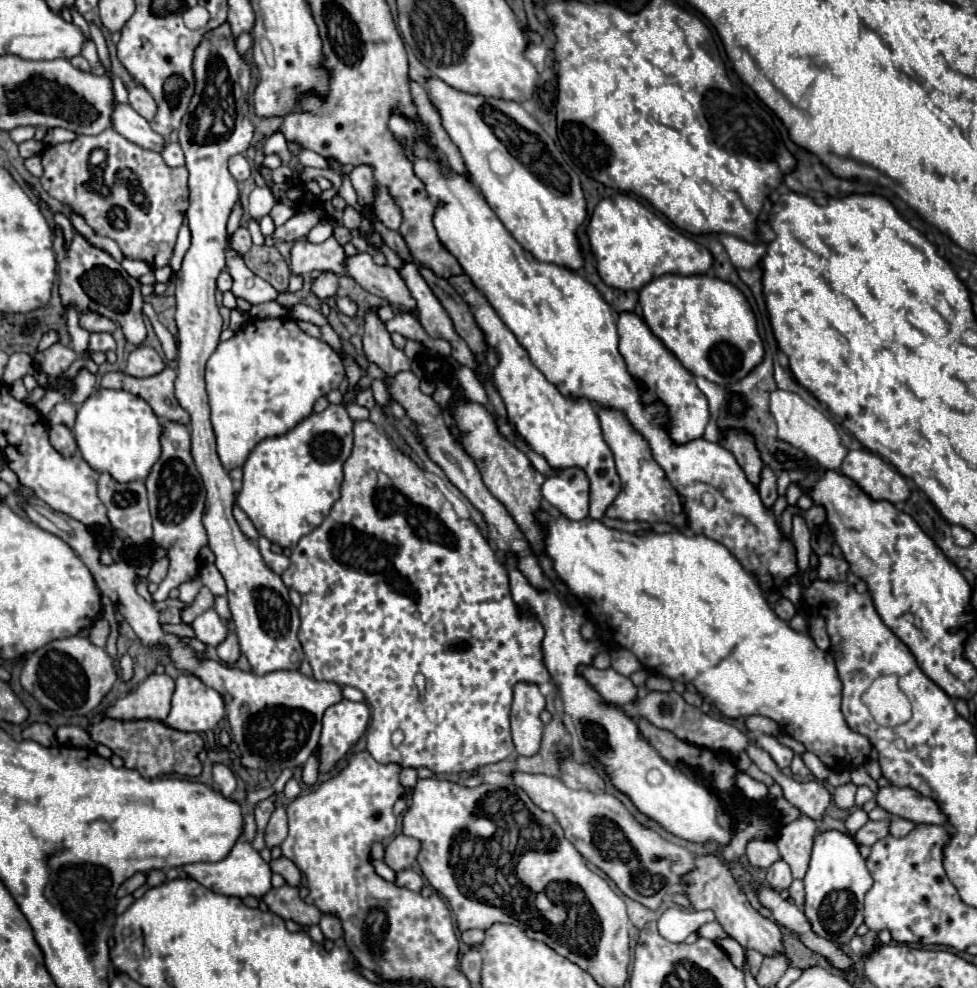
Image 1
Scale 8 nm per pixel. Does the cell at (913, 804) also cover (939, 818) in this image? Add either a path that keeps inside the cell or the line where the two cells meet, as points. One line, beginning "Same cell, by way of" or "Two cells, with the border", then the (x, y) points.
Same cell, by way of (924, 815)

